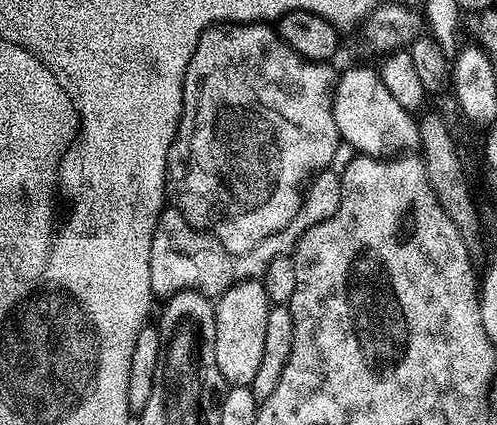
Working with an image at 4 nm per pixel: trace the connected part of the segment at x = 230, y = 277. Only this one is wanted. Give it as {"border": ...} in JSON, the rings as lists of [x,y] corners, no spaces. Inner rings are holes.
{"border":[[[329,168],[322,170],[321,173],[314,174],[304,190],[304,196],[300,203],[300,211],[296,211],[296,216],[293,217],[292,223],[288,223],[288,227],[276,231],[276,235],[268,235],[268,239],[256,243],[256,247],[252,247],[252,251],[244,251],[243,253],[229,253],[215,237],[210,236],[209,233],[203,233],[202,230],[196,227],[192,227],[188,223],[188,219],[184,219],[184,215],[179,209],[173,207],[163,208],[160,219],[156,223],[156,231],[152,235],[152,251],[148,259],[151,294],[155,298],[162,297],[161,299],[169,299],[176,293],[183,293],[184,290],[191,289],[197,293],[204,293],[207,297],[214,299],[222,294],[225,289],[230,289],[233,285],[238,284],[239,281],[253,281],[265,278],[265,273],[281,257],[289,258],[293,254],[294,248],[298,246],[300,239],[304,235],[304,231],[312,231],[312,227],[316,227],[316,223],[324,223],[324,219],[336,215],[341,202],[341,173],[337,173],[335,169]]]}

